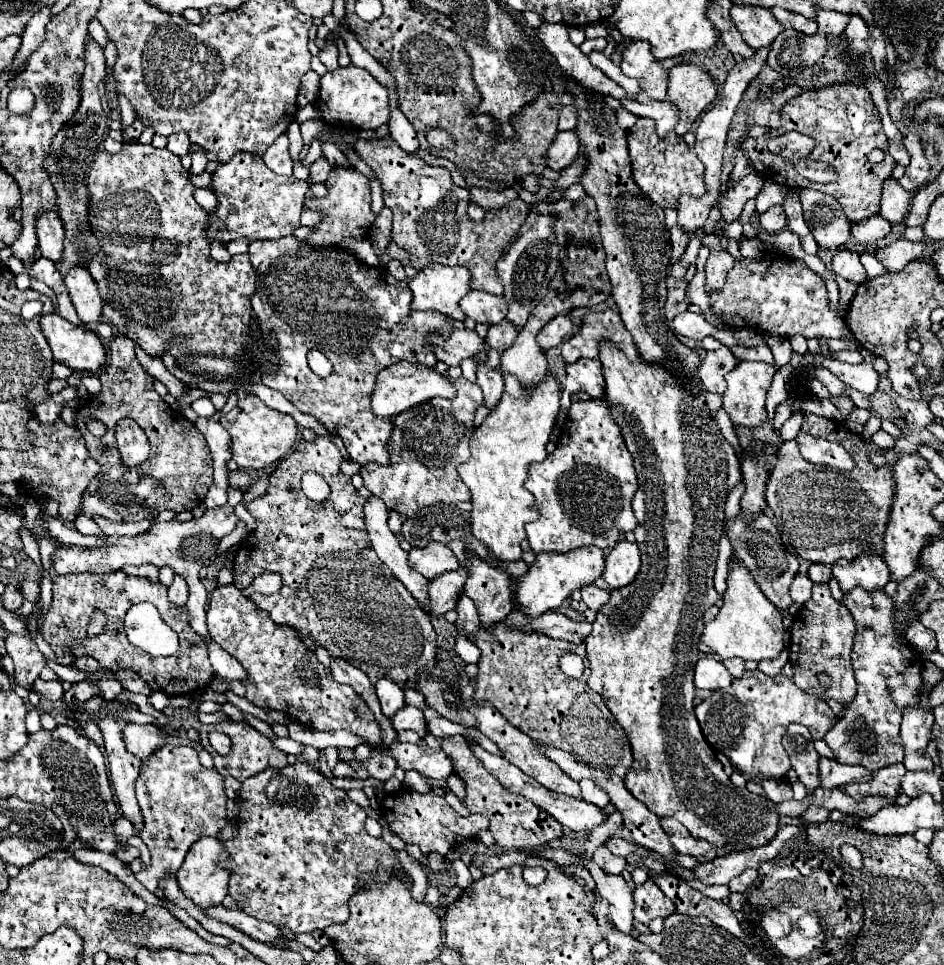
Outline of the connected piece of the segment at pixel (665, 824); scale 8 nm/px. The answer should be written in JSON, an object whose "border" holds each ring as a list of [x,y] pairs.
{"border":[[[662,817],[660,819],[660,825],[664,829],[664,833],[668,835],[672,847],[682,853],[682,855],[692,855],[696,857],[700,863],[702,861],[708,861],[706,855],[712,851],[712,845],[708,841],[700,841],[700,839],[694,839],[682,823],[678,823],[676,819],[670,819],[670,817]]]}

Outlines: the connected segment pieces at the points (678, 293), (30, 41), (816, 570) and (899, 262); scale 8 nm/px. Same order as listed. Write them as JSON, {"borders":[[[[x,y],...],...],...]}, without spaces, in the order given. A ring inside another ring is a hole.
{"borders":[[[[668,275],[666,285],[668,285],[668,299],[666,299],[666,305],[664,305],[664,317],[670,321],[670,319],[674,319],[678,313],[686,311],[692,301],[690,301],[690,297],[688,297],[688,293],[686,293],[688,281],[686,281],[684,277],[678,279],[678,277]]],[[[46,7],[46,9],[42,9],[40,13],[36,13],[36,15],[32,17],[32,21],[26,25],[26,29],[24,29],[24,33],[22,33],[22,47],[20,47],[20,51],[18,51],[18,55],[16,55],[14,63],[12,63],[14,67],[16,67],[20,61],[28,59],[38,45],[42,45],[42,41],[44,41],[44,29],[46,29],[46,23],[50,21],[50,17],[52,17],[52,15],[50,15],[50,9]]],[[[812,565],[808,571],[808,577],[814,583],[828,583],[832,579],[832,567],[830,565]]],[[[894,241],[890,245],[886,245],[884,249],[876,251],[876,257],[880,259],[880,263],[884,263],[884,267],[890,273],[900,271],[906,263],[918,259],[924,251],[924,243],[912,243],[912,241]]]]}

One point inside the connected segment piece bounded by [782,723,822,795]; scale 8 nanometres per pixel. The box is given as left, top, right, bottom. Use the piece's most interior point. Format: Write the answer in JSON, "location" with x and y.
{"location":[798,742]}

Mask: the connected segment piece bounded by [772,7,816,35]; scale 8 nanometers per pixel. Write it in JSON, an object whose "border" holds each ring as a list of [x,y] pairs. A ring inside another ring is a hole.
{"border":[[[774,7],[772,9],[774,17],[784,25],[784,29],[796,29],[796,31],[802,31],[802,33],[816,33],[816,23],[798,15],[798,13],[792,13],[792,11],[786,11],[786,9],[780,9],[780,7]]]}

